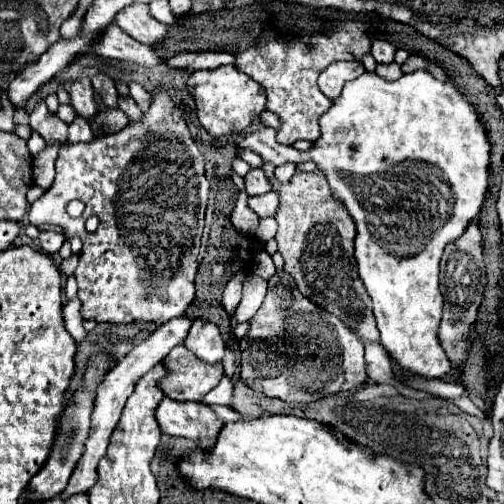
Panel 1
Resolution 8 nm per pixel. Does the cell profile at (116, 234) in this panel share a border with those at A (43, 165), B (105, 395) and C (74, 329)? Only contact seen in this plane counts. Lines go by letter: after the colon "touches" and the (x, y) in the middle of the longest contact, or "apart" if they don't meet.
A: touches (54, 165)
B: touches (171, 319)
C: touches (80, 308)

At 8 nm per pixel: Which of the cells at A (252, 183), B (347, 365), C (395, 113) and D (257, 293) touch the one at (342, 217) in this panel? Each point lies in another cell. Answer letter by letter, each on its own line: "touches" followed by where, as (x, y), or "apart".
A: touches (266, 176)
B: touches (322, 306)
C: touches (353, 250)
D: apart

